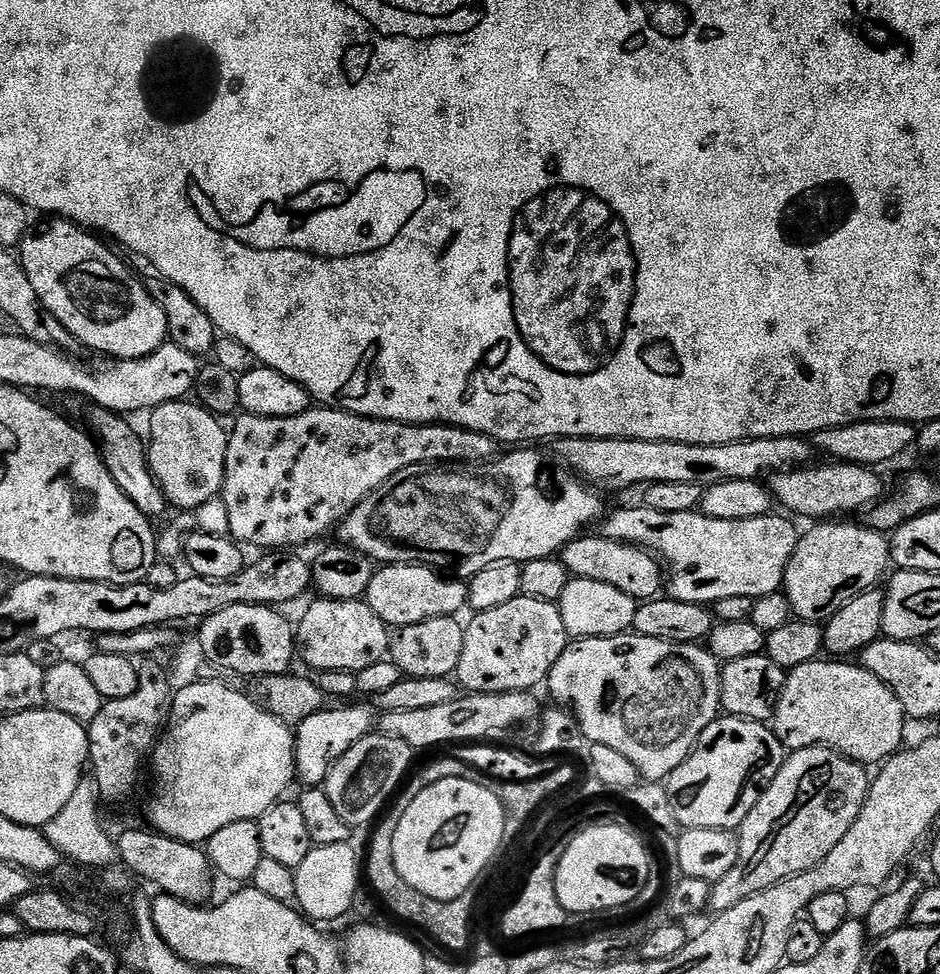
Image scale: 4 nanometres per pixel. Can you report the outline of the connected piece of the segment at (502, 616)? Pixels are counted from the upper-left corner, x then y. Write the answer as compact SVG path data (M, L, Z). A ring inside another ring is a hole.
M516 596L510 602L506 602L506 606L494 606L494 610L486 610L485 612L477 612L471 617L472 621L467 621L464 630L464 641L462 642L462 658L458 662L454 673L455 679L458 681L461 689L467 690L469 693L497 693L497 692L526 692L535 689L535 684L543 685L547 681L548 673L552 667L558 662L558 658L567 650L570 643L570 637L566 626L562 622L562 614L559 607L551 600L539 600L538 598L530 598L529 596Z

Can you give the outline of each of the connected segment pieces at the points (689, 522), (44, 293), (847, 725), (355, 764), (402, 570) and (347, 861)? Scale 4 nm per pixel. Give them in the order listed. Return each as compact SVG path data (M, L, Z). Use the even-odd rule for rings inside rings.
M643 506L616 508L609 516L607 513L603 517L602 535L608 540L621 540L623 544L634 544L637 548L655 553L666 565L666 592L671 599L712 606L722 598L755 598L783 589L784 575L796 549L798 531L796 532L795 526L787 520L787 515L776 515L769 514L745 520L723 520L705 516L699 510L682 514L662 514L662 510L650 510Z
M44 218L41 224L33 223L24 241L18 245L18 259L26 270L26 278L36 291L36 297L74 334L85 349L93 348L96 352L117 360L141 360L143 356L154 354L168 340L166 326L166 308L162 306L138 281L132 272L97 238L91 231L79 224L63 218Z
M817 658L787 673L770 727L786 750L823 746L869 766L879 765L901 751L904 723L904 708L898 698L870 670L856 662Z
M381 734L364 736L354 746L350 746L350 750L346 750L346 754L342 754L342 758L338 758L332 765L328 771L328 778L322 785L324 793L328 795L330 802L334 802L334 810L338 810L339 816L347 824L371 825L409 775L413 767L412 755L414 749L411 745L394 736Z
M389 564L373 571L372 581L366 593L366 602L382 622L399 630L406 626L414 626L418 622L426 622L430 618L439 616L456 616L459 608L462 609L468 603L468 586L463 579L447 578L443 580L439 571L422 564Z
M351 843L334 846L313 846L310 854L294 871L296 874L295 903L305 917L313 921L336 920L352 908L356 900L356 891L362 888L362 864L356 860L356 852Z

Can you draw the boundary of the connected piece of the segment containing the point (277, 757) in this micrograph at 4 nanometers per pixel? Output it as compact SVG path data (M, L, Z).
M214 681L193 682L188 684L184 689L177 691L172 697L172 712L168 715L168 723L160 737L156 741L156 747L150 757L150 768L152 764L152 776L156 779L156 796L148 800L148 820L153 829L159 832L161 836L169 836L175 840L181 840L187 844L197 846L203 845L222 826L230 826L230 822L239 820L259 821L260 815L266 810L270 810L273 804L281 799L280 796L288 788L288 783L294 780L296 773L296 738L293 729L284 724L278 718L274 718L266 710L254 706L254 702L244 692L232 690L226 686Z

